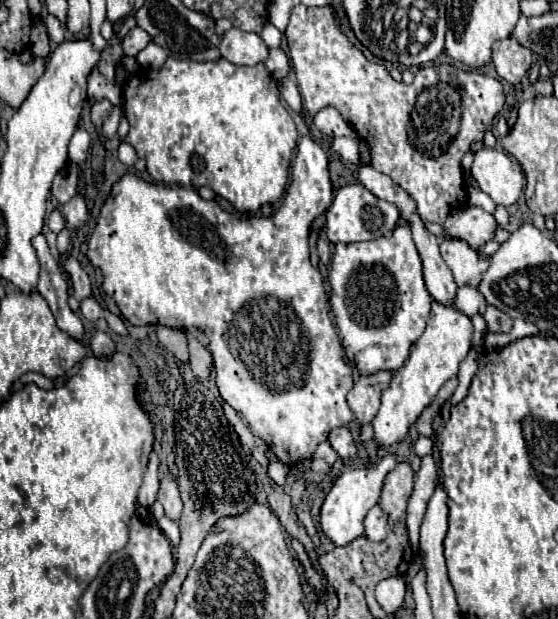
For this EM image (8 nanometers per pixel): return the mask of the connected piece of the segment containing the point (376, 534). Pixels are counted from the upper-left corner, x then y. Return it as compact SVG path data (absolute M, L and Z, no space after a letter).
M374 506L366 518L364 518L364 526L366 526L366 538L370 540L384 540L386 538L386 514L382 512L380 506Z

